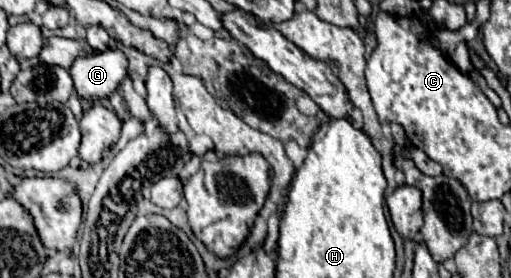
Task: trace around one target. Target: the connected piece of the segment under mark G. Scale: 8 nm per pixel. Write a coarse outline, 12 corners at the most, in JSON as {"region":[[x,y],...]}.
{"region":[[121,50],[79,56],[69,72],[79,96],[97,102],[127,76]]}

